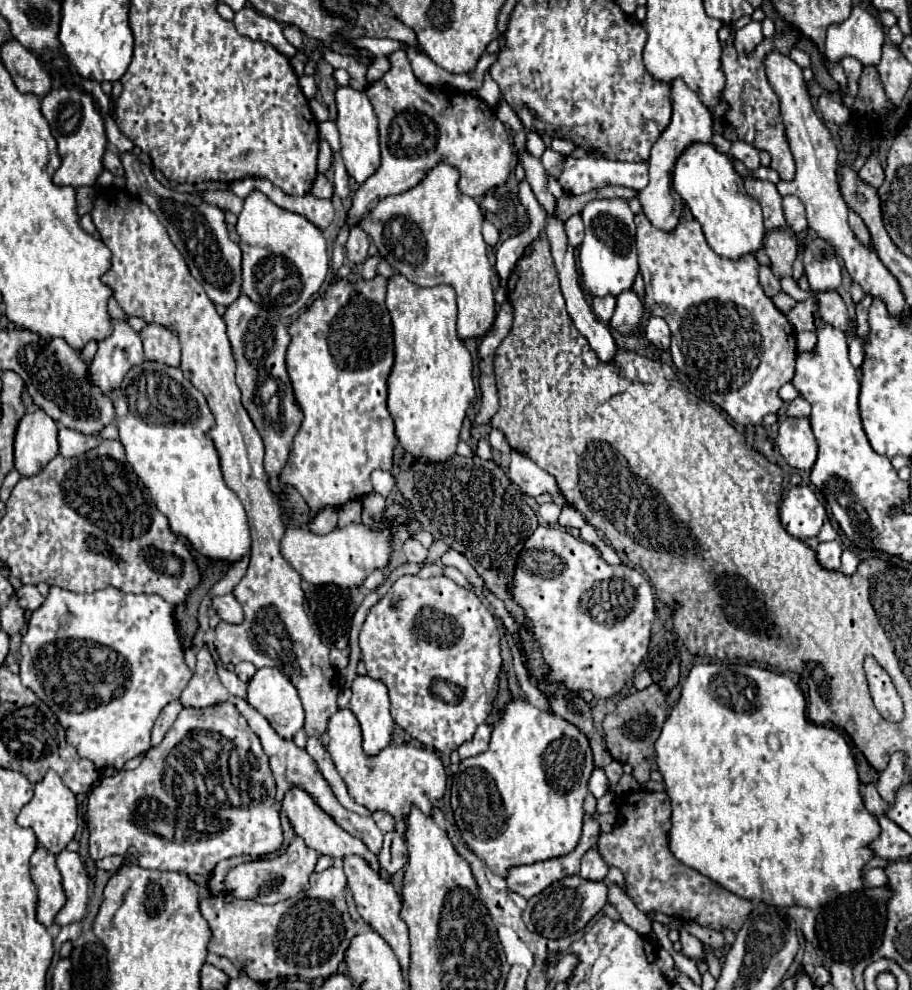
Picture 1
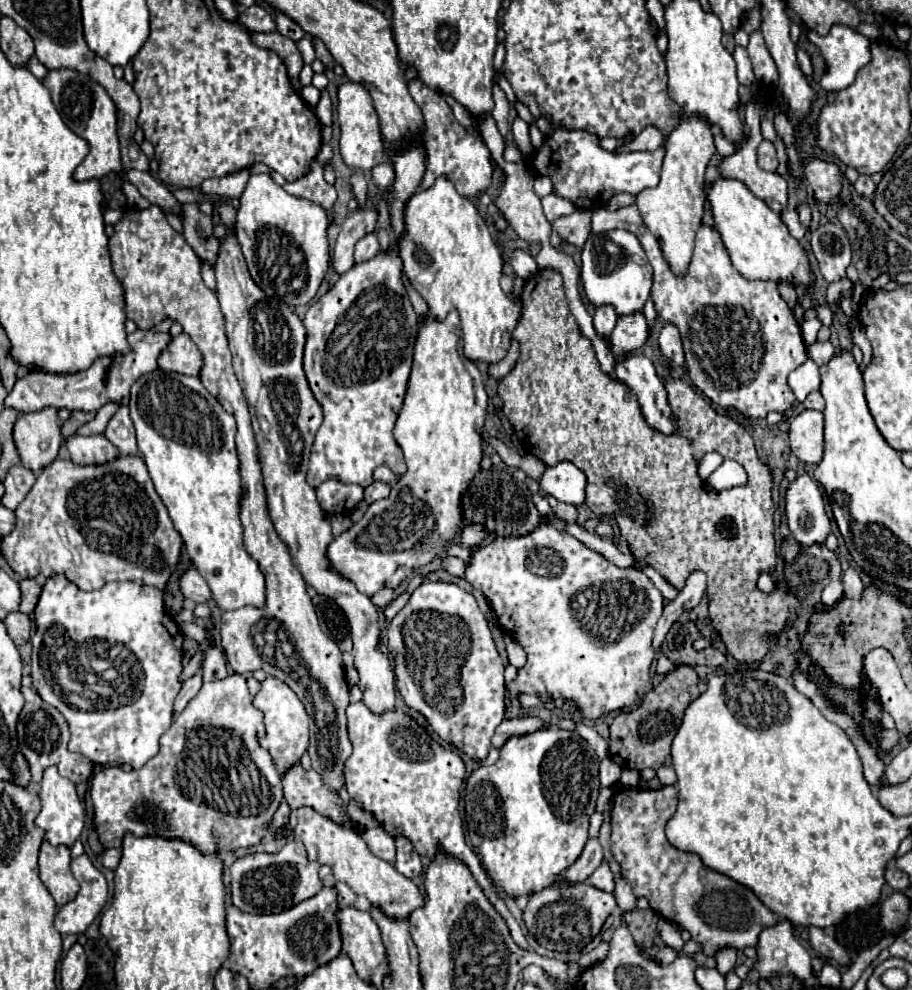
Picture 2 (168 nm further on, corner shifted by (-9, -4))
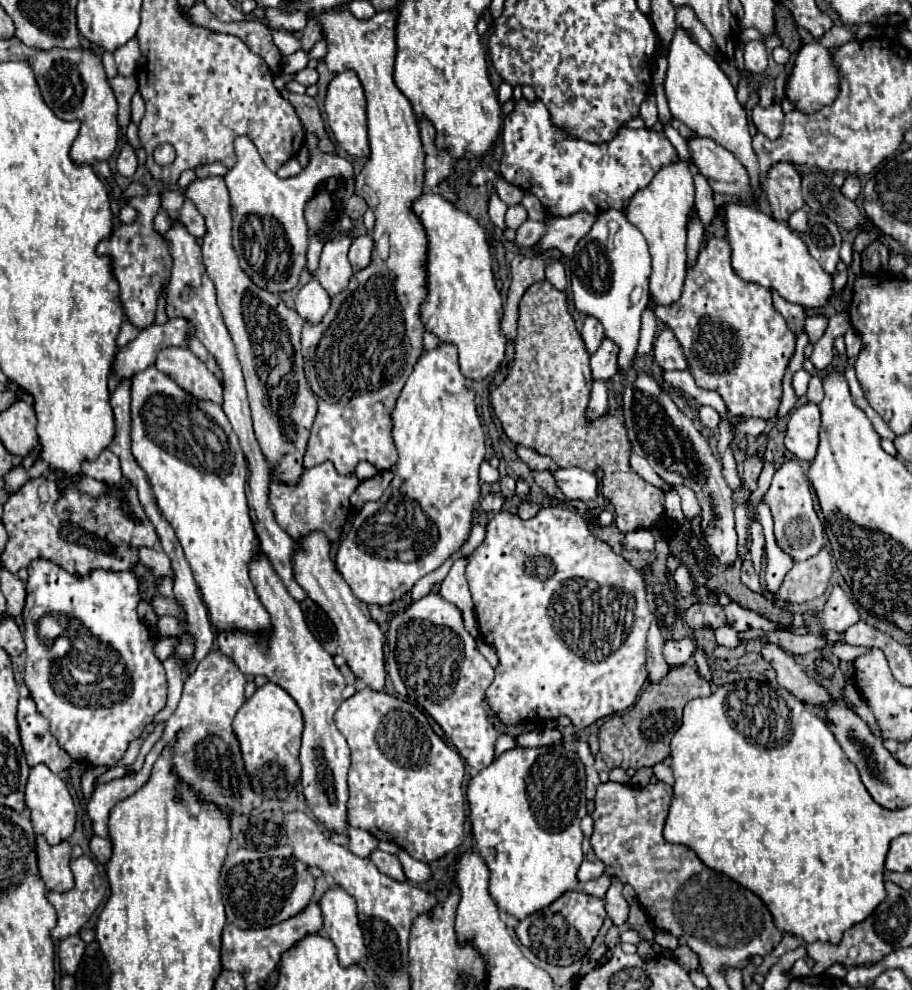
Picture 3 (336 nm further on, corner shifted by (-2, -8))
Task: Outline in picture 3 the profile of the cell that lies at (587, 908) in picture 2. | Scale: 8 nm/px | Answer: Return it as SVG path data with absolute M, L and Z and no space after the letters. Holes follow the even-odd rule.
M571 890L557 898L551 906L521 920L515 932L521 944L527 946L537 958L553 966L569 966L573 962L579 962L587 954L593 938L603 926L605 916L605 902L601 898L593 898L585 892Z

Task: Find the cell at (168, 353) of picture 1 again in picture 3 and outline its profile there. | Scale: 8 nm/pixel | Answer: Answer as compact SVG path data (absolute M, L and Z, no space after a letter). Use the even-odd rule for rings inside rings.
M165 348L157 354L157 370L177 382L185 392L197 400L211 400L221 404L221 382L189 348Z

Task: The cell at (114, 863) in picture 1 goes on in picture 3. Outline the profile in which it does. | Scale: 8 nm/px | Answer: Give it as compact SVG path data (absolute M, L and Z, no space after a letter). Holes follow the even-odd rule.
M93 836L93 838L91 838L91 852L95 854L95 858L97 858L101 864L107 864L109 858L111 858L111 840L109 840L109 838Z

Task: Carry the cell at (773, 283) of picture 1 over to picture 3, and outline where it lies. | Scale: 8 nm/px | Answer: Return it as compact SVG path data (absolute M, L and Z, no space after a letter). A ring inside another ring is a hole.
M773 292L773 308L785 318L787 326L795 334L801 334L803 332L803 322L805 322L805 310L803 310L803 306L791 304L785 298L781 298L777 292Z

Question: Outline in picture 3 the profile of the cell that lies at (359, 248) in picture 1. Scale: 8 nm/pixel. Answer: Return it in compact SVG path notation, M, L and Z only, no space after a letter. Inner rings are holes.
M369 234L353 238L349 248L349 262L355 272L371 262L371 252L373 252L373 238Z

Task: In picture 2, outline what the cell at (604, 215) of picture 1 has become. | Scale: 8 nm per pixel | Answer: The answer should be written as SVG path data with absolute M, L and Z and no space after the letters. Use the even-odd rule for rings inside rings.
M626 230L590 234L582 250L582 286L594 306L612 304L620 316L642 310L652 286L652 266L638 238Z

